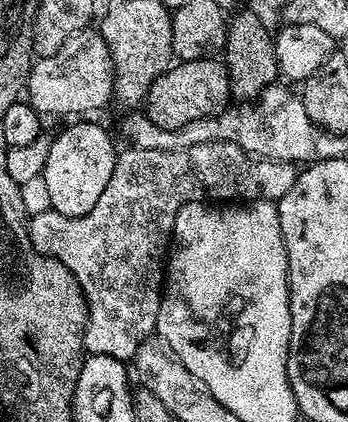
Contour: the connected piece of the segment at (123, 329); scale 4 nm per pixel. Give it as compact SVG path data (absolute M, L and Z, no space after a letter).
M223 140L208 142L207 144L197 144L187 148L177 148L176 150L144 150L143 148L127 147L127 152L119 151L114 161L112 178L108 178L108 186L104 186L104 194L100 194L100 202L88 210L88 214L83 216L65 216L59 212L49 210L44 213L36 213L29 217L30 241L37 252L44 256L52 256L55 260L68 266L68 270L76 278L76 282L82 287L82 293L86 295L86 311L88 319L86 321L86 333L82 339L85 351L92 356L111 356L123 362L133 361L134 355L138 353L138 347L157 329L158 311L162 301L162 290L164 287L164 269L168 263L168 249L172 244L174 235L174 223L176 214L186 204L191 204L197 200L203 202L249 202L252 200L272 200L277 202L288 190L292 190L292 182L296 175L296 168L293 163L279 162L277 160L263 160L255 158L249 152L245 152L240 146L229 144Z

